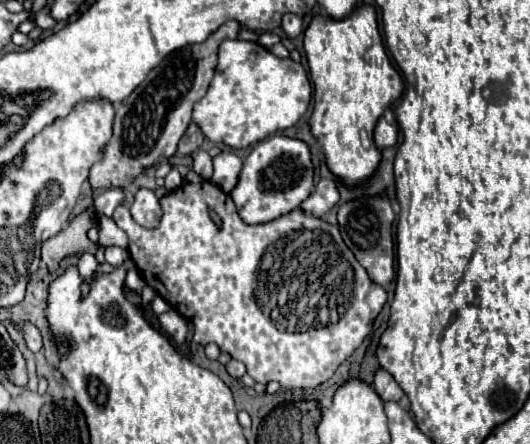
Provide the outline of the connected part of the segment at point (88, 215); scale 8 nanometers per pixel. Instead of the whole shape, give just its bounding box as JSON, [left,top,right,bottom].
[42,208,96,272]

